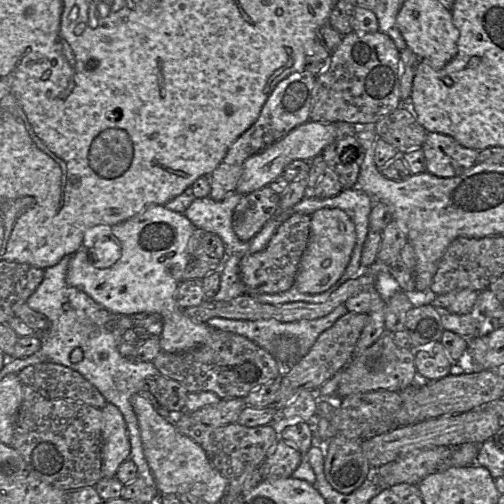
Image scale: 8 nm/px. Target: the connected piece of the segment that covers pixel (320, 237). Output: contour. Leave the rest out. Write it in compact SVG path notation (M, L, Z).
M323 208L311 215L310 236L301 257L295 285L304 294L328 290L343 275L356 244L356 230L351 218L339 208Z

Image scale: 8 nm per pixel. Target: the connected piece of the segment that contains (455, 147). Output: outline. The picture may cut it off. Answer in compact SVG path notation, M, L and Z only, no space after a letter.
M428 132L422 150L426 159L426 172L442 178L459 176L477 163L478 151L466 148L449 135Z

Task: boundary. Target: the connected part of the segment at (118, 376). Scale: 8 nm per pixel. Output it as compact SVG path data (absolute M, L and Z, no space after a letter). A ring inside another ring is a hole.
M66 255L56 265L44 269L41 284L26 301L30 308L45 315L50 322L47 331L37 334L41 339L40 352L47 362L60 364L79 372L99 390L108 403L115 405L121 411L131 446L129 459L137 466L138 477L148 486L156 487L155 478L144 456L139 423L131 398L142 391L145 378L155 379L160 372L151 361L133 361L122 356L118 347L124 341L125 331L134 326L145 327L150 336L160 336L163 329L162 317L150 313L124 315L111 312L82 290L68 285L66 275L71 257L72 255ZM75 348L82 349L83 359L73 363L70 355Z

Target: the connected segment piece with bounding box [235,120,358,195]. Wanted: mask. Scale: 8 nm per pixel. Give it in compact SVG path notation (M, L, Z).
M309 120L289 132L285 137L275 142L261 152L249 157L243 165L243 171L236 187L236 193L247 195L268 186L294 160L311 161L322 154L323 150L336 139L345 136L356 136L358 126L346 122L319 123Z

